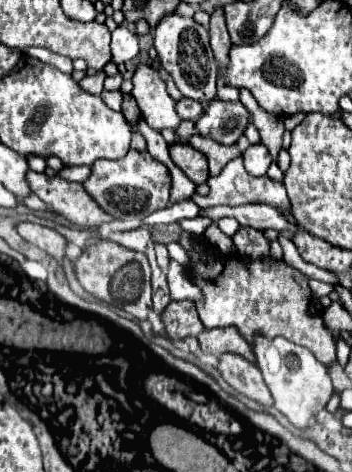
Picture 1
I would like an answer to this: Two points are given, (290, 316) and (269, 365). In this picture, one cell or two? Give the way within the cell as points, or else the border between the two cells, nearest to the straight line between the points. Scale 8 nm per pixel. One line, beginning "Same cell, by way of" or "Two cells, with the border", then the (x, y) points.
Two cells, with the border (250, 342), (255, 332), (263, 333), (267, 338), (285, 337), (293, 343), (310, 349), (316, 356), (316, 359), (330, 369)

